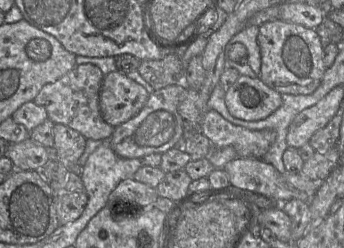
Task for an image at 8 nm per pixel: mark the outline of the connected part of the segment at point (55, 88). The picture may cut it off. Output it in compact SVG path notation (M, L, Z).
M76 64L63 77L42 87L33 102L46 109L48 119L54 124L63 124L79 133L86 139L110 139L114 127L102 118L99 107L99 93L104 78L103 72L93 64Z

